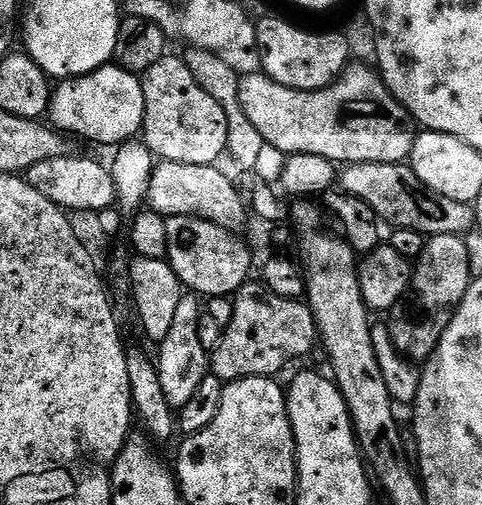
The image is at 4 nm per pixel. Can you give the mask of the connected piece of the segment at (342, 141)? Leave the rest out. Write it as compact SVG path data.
M352 63L344 67L335 77L334 84L327 84L315 92L299 92L270 80L266 74L247 74L237 84L239 108L244 118L252 124L253 130L264 145L276 148L282 154L313 154L330 160L339 166L348 164L398 164L408 159L412 137L399 125L397 117L387 105L389 101L385 85L374 71L363 64Z

